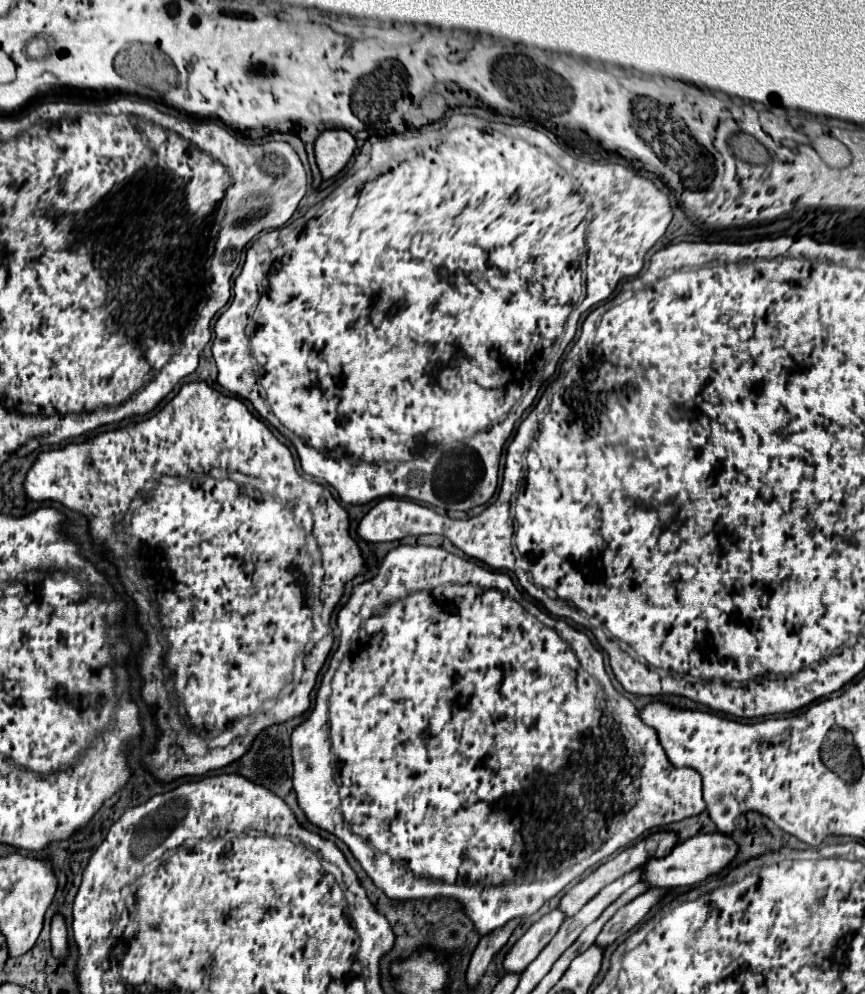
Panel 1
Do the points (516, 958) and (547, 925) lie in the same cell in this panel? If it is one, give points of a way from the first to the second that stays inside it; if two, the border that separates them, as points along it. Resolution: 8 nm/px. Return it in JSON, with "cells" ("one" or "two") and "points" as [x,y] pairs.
{"cells":"one","points":[[527,939]]}

